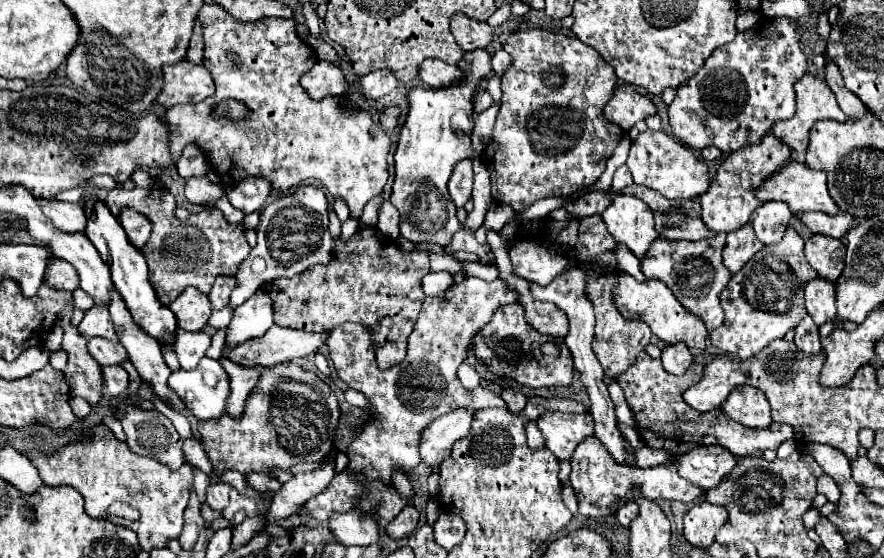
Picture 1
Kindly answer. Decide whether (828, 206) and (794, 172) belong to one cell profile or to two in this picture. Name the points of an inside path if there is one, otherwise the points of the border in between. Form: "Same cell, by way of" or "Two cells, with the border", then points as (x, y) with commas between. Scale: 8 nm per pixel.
Same cell, by way of (814, 187)

